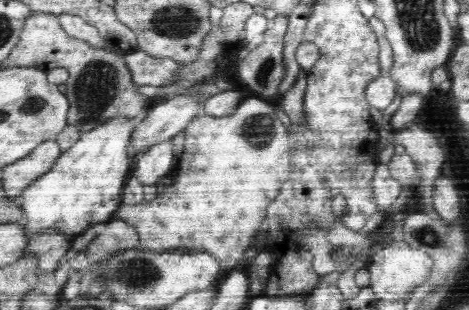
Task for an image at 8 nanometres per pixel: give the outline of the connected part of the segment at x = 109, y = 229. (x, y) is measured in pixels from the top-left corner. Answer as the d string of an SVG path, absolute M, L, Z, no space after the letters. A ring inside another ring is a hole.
M119 218L106 222L103 232L100 232L91 243L75 257L70 258L60 270L54 271L56 285L63 288L67 283L67 272L70 269L83 271L102 259L109 258L120 251L130 250L140 247L140 237L137 230L131 224Z

